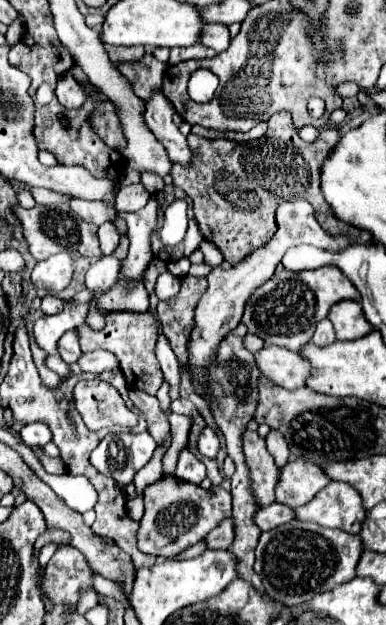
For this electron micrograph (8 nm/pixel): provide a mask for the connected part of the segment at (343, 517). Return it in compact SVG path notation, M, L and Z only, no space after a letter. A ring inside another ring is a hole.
M330 482L308 504L294 510L296 520L310 520L320 526L340 528L358 534L364 522L364 508L360 494L342 482Z

